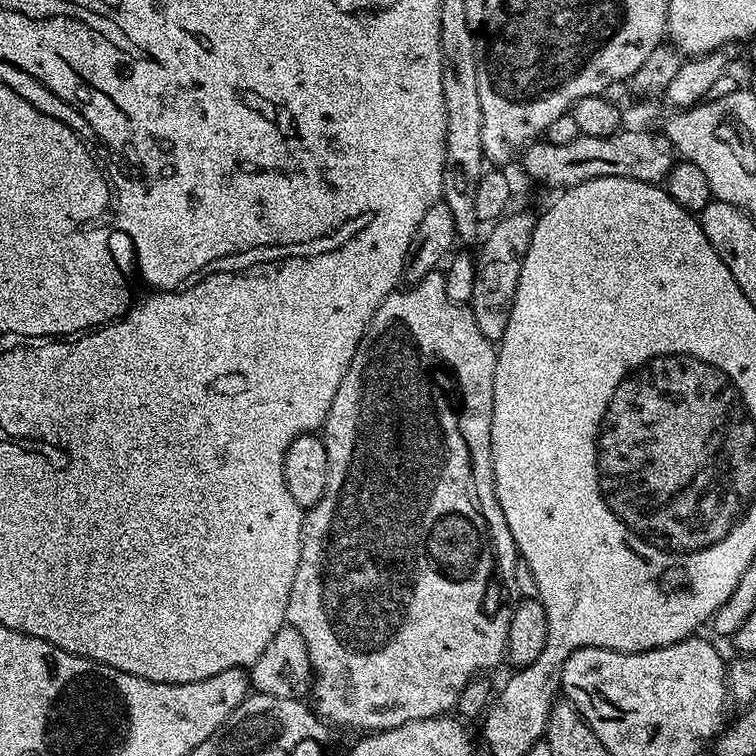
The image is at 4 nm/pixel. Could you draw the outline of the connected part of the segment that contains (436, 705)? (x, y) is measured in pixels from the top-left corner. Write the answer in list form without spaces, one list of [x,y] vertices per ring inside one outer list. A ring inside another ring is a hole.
[[[437,270],[426,274],[416,284],[410,284],[401,287],[399,290],[390,293],[378,306],[342,382],[338,386],[338,394],[334,394],[334,402],[330,402],[328,416],[324,419],[322,429],[322,439],[326,446],[326,458],[328,459],[328,485],[326,494],[312,508],[307,509],[304,514],[304,525],[302,526],[302,542],[300,543],[300,561],[298,570],[294,574],[294,586],[290,586],[290,598],[286,606],[284,619],[287,627],[298,630],[302,634],[302,642],[306,642],[306,650],[310,654],[310,666],[312,667],[312,687],[310,689],[310,704],[317,716],[331,725],[341,724],[344,728],[361,728],[359,731],[364,734],[374,732],[385,732],[391,728],[402,726],[406,722],[414,722],[422,718],[434,718],[451,713],[458,702],[458,694],[471,680],[477,679],[481,674],[488,674],[491,668],[496,668],[506,660],[508,651],[508,635],[510,634],[510,618],[514,618],[514,610],[518,603],[518,593],[516,591],[516,579],[514,578],[514,566],[518,559],[516,543],[510,534],[510,530],[501,523],[502,517],[497,511],[495,502],[496,489],[492,483],[491,475],[484,474],[479,480],[472,472],[485,471],[485,461],[489,459],[492,451],[492,411],[494,410],[494,374],[496,373],[497,349],[493,341],[487,340],[478,330],[478,322],[474,322],[474,314],[471,307],[455,304],[446,294],[446,282],[444,281],[444,272]]]

